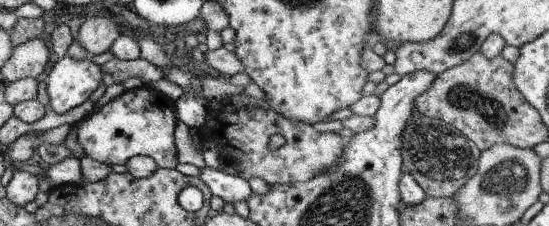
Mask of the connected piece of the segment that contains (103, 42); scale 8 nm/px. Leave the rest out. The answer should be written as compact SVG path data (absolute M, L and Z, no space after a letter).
M87 17L78 29L75 41L88 55L100 55L108 52L110 45L120 35L116 27L117 24L108 17Z

